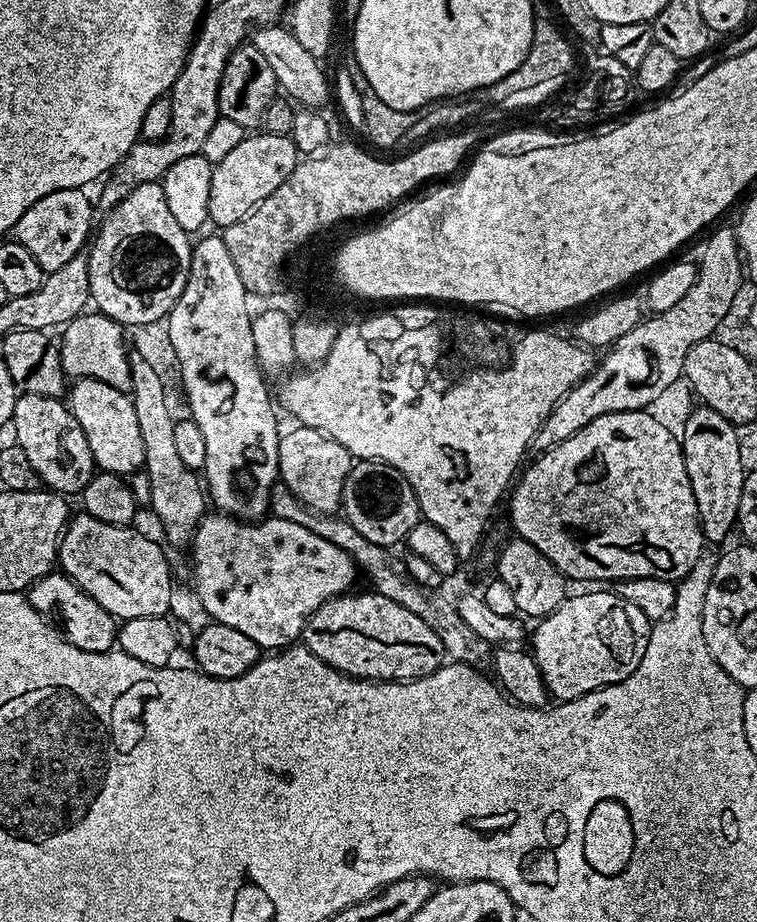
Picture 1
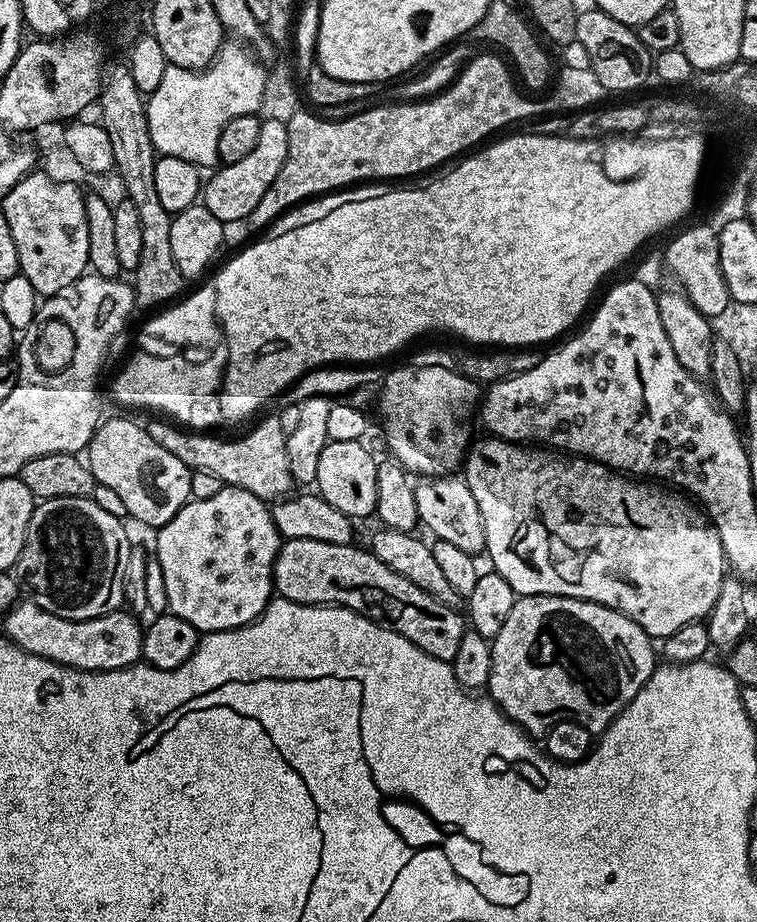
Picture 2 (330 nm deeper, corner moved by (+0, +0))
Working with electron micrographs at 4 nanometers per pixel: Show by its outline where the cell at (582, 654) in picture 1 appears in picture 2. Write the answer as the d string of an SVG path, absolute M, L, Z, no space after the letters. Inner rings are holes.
M521 596L514 602L514 610L510 610L510 615L507 616L502 630L498 630L495 640L491 641L492 673L488 679L487 691L490 693L491 699L500 705L504 715L512 723L519 724L521 729L529 734L547 733L549 728L563 720L578 722L582 726L586 726L586 730L599 734L605 732L612 725L612 719L632 701L634 694L638 694L638 690L642 690L642 686L658 666L658 652L657 649L656 652L652 649L652 644L654 644L653 637L646 635L642 626L638 626L622 613L615 612L613 608L607 608L589 600L575 600L569 596Z

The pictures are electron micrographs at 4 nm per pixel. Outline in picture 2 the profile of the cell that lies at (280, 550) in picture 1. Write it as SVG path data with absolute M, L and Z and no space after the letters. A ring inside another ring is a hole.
M226 486L222 490L218 490L218 494L214 494L211 498L202 498L201 500L189 499L188 503L182 506L182 510L178 510L178 514L174 514L174 518L170 518L170 522L166 522L158 529L155 536L156 549L154 549L154 555L162 566L166 597L169 599L168 612L178 618L186 618L186 622L190 622L190 626L194 626L201 634L205 632L221 632L222 630L246 626L250 622L257 620L263 614L264 607L267 606L269 600L273 599L272 567L280 549L282 537L278 529L274 526L269 505L257 498L254 494L250 494L250 490L242 490L235 486Z

